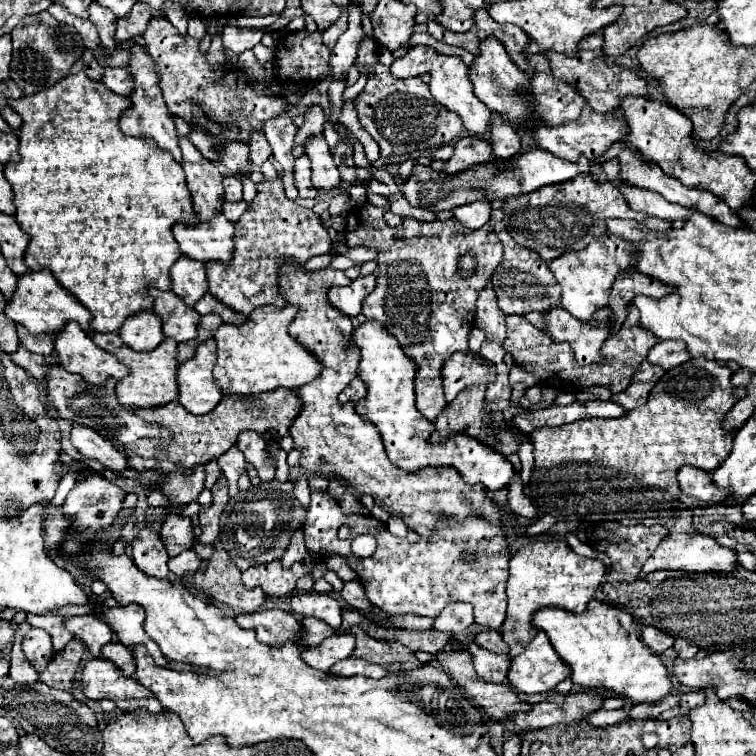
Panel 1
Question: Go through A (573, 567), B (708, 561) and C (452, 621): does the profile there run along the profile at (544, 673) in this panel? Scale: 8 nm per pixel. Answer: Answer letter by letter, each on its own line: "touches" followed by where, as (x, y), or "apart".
A: touches (525, 647)
B: apart
C: apart

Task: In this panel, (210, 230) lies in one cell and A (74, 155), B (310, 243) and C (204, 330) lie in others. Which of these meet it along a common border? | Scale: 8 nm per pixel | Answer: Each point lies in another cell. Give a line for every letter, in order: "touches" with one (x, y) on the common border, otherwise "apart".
A: touches (173, 235)
B: touches (232, 252)
C: apart

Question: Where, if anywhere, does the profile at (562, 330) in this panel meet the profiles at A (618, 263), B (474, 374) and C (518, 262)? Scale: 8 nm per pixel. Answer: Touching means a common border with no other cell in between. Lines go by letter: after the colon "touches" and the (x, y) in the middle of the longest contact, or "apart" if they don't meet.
A: touches (578, 318)
B: apart
C: touches (551, 309)

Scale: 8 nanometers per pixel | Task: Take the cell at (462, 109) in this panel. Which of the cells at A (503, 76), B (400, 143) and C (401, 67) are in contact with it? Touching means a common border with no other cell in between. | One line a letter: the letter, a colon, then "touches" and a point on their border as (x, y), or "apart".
A: touches (477, 95)
B: touches (444, 106)
C: touches (428, 62)

